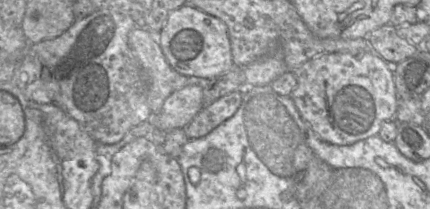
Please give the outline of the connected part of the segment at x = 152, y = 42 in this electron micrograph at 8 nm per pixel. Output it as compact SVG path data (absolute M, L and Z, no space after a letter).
M134 28L128 42L139 60L148 81L148 104L153 114L158 114L164 102L174 92L194 84L203 85L206 80L176 72L168 63L152 33L145 28Z

